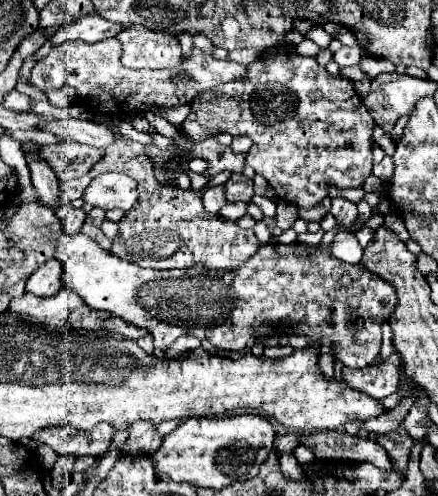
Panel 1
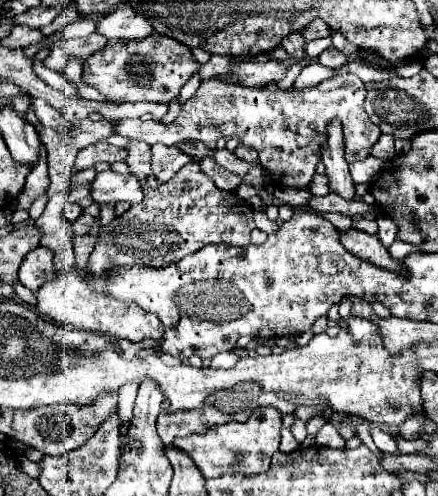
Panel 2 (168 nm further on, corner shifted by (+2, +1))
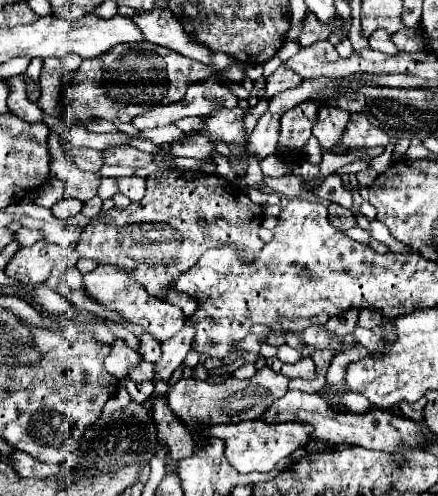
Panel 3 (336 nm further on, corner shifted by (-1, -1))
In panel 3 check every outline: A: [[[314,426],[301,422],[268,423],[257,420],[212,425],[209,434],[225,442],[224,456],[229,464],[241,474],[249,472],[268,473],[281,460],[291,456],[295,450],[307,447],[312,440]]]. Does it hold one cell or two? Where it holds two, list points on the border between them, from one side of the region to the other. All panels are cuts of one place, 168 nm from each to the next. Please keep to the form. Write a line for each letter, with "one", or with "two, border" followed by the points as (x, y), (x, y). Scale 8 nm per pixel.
A: one

